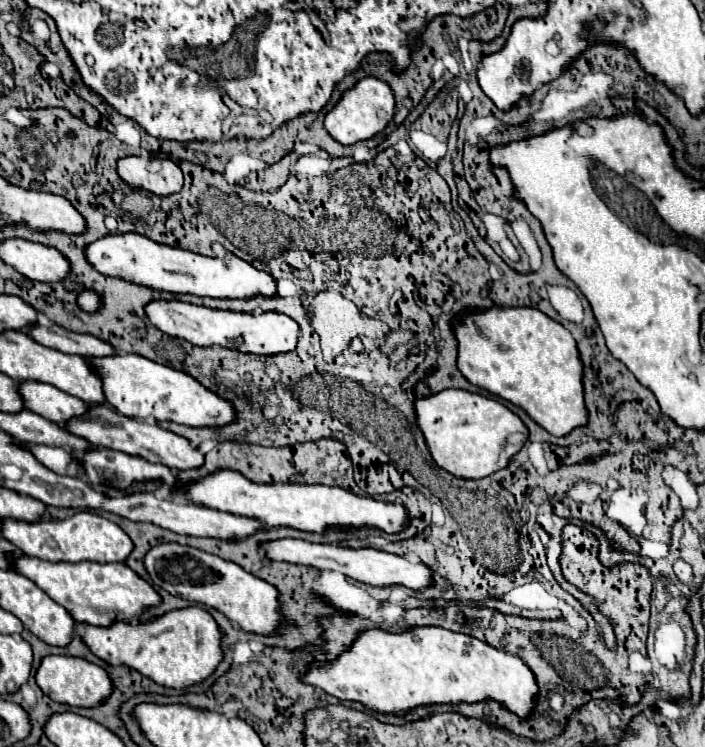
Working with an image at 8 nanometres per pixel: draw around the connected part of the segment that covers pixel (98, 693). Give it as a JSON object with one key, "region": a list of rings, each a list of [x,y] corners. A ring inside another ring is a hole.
{"region":[[[50,654],[50,656],[42,658],[42,662],[36,670],[36,684],[54,702],[62,702],[62,704],[68,704],[68,706],[82,706],[82,708],[98,706],[112,692],[110,678],[100,666],[96,666],[96,664],[92,664],[84,658],[62,656],[62,654]]]}

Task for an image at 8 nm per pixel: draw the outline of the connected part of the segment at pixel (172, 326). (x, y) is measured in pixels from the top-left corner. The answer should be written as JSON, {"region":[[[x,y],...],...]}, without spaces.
{"region":[[[152,300],[144,306],[144,312],[152,326],[168,336],[188,340],[196,346],[226,346],[232,350],[254,352],[254,354],[278,354],[296,348],[298,324],[282,312],[230,312],[196,306],[180,300]]]}

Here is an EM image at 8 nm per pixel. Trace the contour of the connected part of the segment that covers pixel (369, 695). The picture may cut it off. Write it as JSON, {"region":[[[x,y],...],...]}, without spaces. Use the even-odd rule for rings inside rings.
{"region":[[[412,626],[400,634],[392,634],[382,628],[360,630],[356,632],[356,640],[350,644],[350,648],[346,648],[334,660],[310,662],[306,674],[302,674],[300,680],[312,686],[320,686],[340,700],[358,700],[376,712],[396,712],[396,714],[404,714],[406,710],[420,704],[440,704],[440,702],[456,704],[494,698],[520,718],[526,718],[534,708],[534,698],[538,692],[534,674],[522,662],[520,656],[506,654],[504,650],[496,650],[494,646],[474,636],[452,632],[440,626]]]}

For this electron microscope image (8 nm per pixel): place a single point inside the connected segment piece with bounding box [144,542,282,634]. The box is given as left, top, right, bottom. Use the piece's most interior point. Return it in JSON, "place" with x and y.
{"place":[197,576]}

